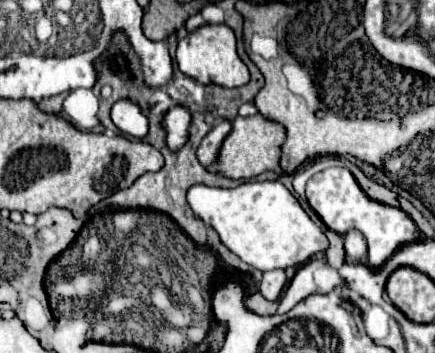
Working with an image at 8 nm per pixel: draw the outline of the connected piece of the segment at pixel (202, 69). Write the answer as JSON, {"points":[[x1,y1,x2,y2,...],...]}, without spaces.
{"points":[[204,24,178,42,176,62,180,72,194,78,200,84,216,84,222,88,238,88,250,82,250,72,236,52,236,38,226,24]]}

